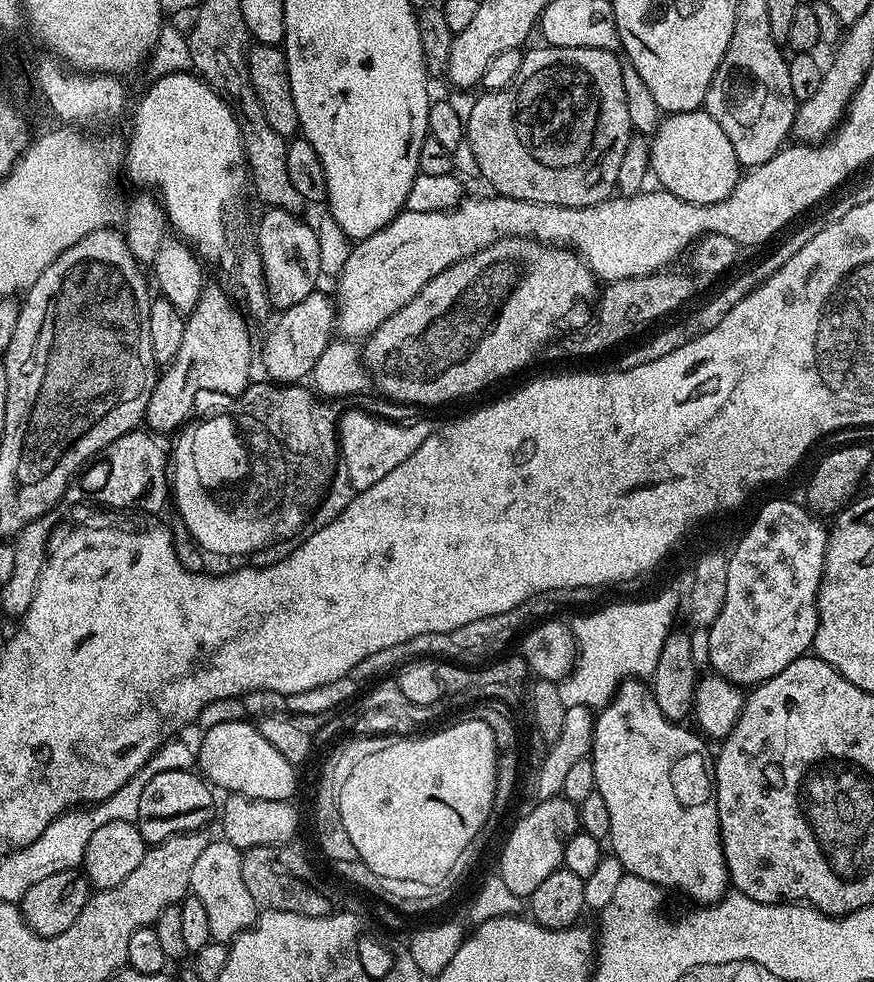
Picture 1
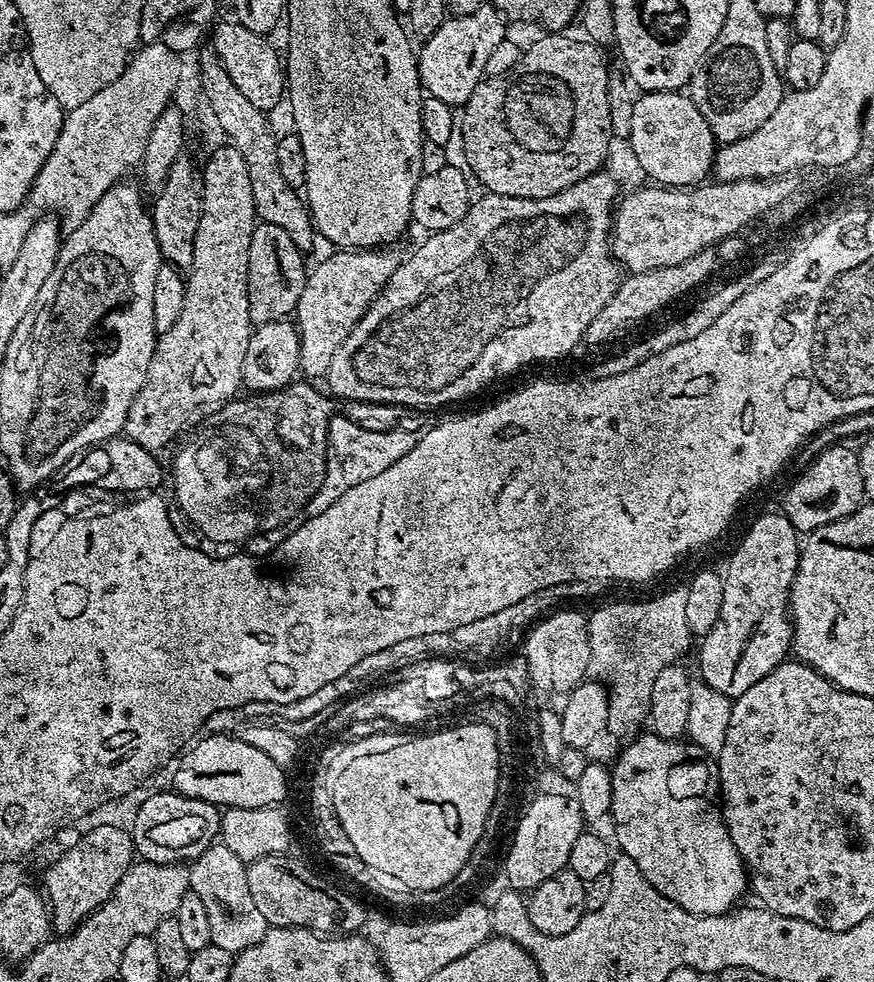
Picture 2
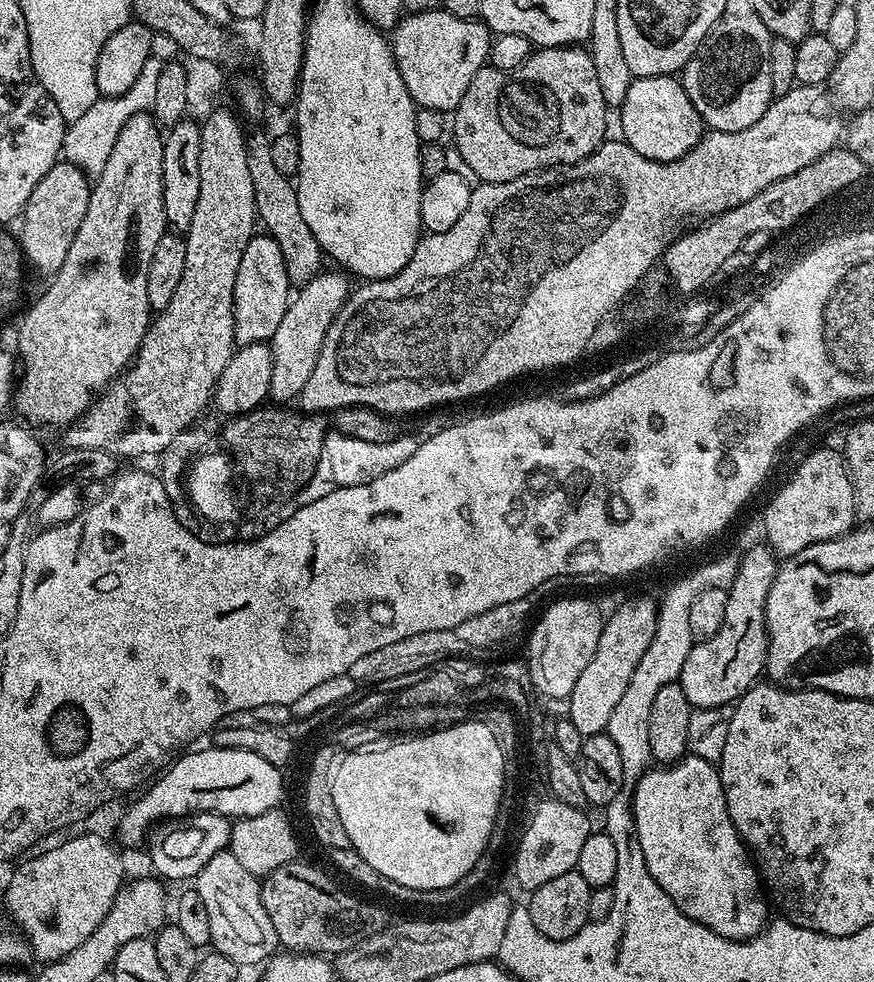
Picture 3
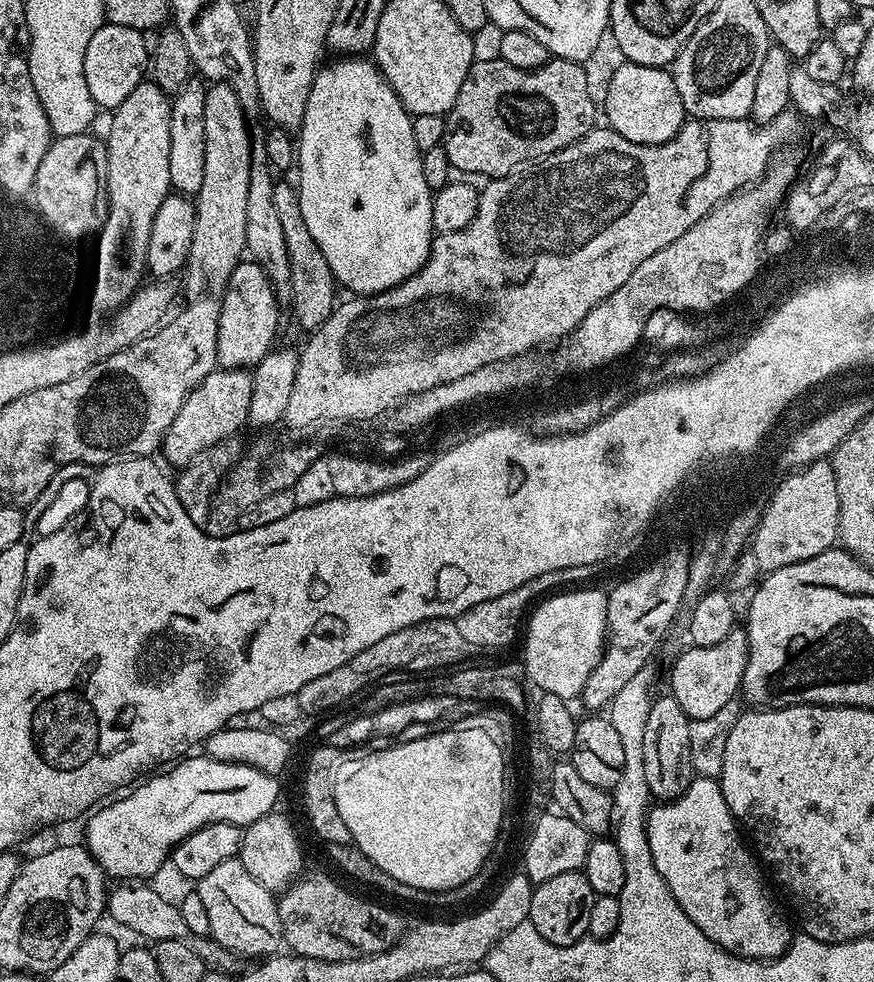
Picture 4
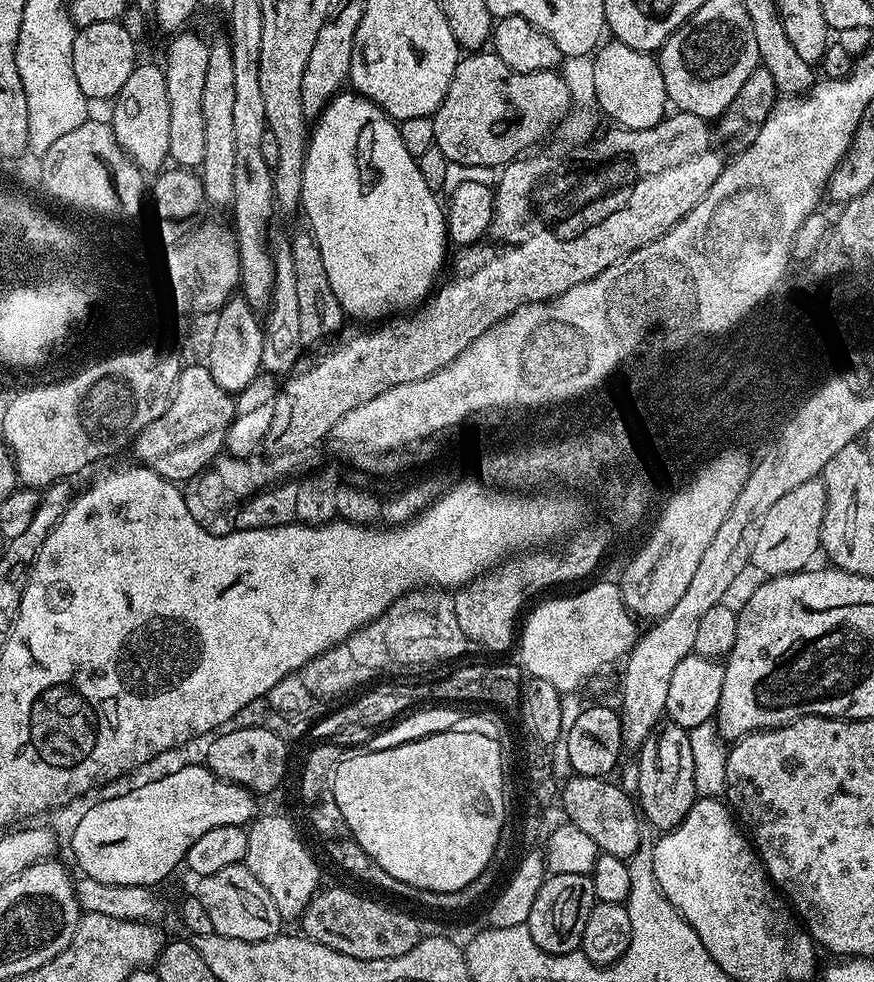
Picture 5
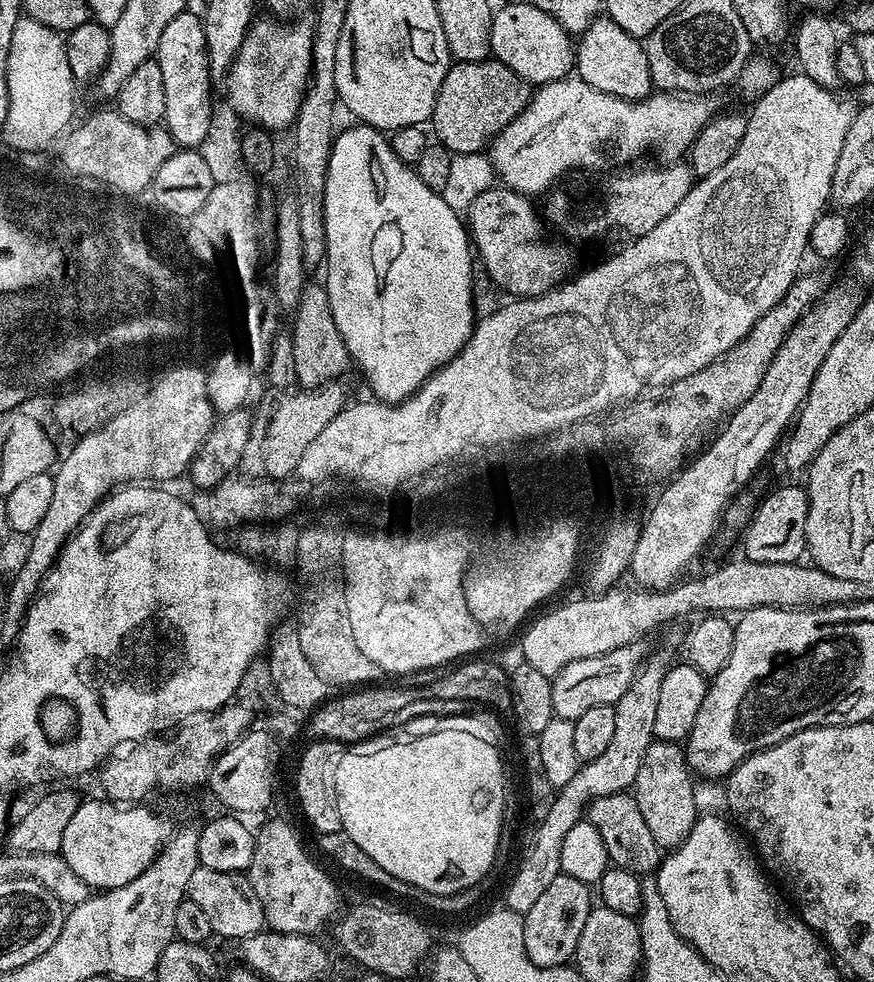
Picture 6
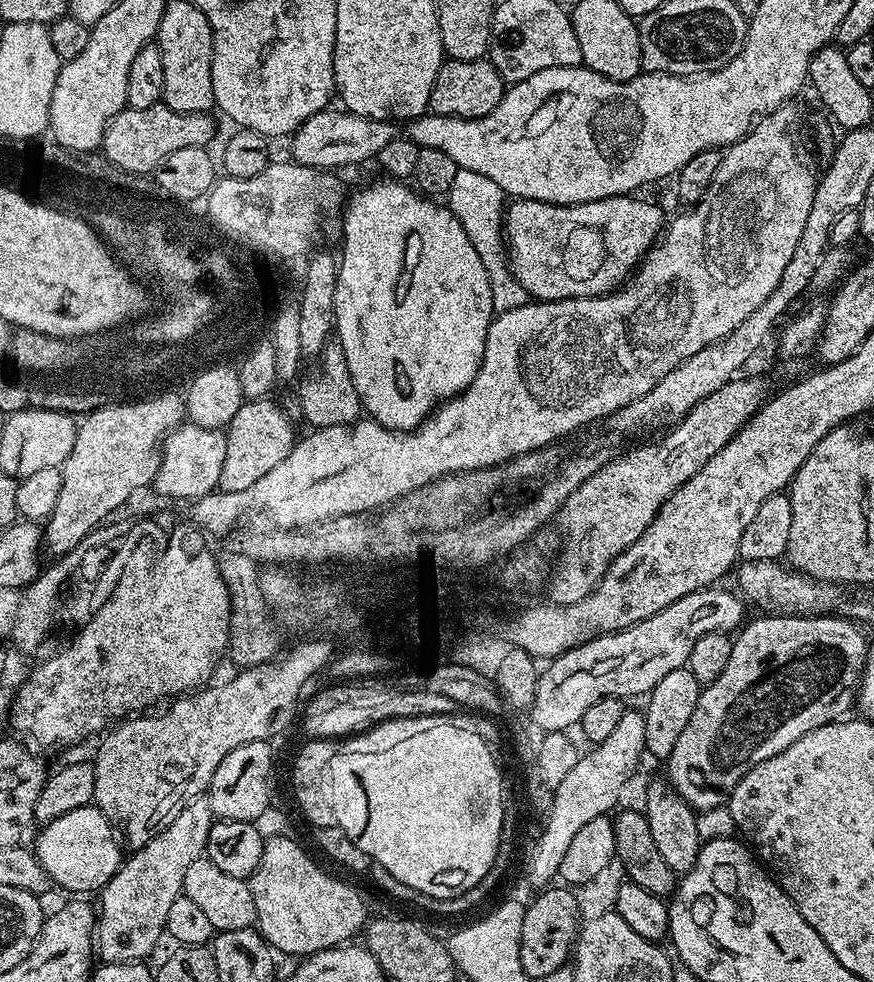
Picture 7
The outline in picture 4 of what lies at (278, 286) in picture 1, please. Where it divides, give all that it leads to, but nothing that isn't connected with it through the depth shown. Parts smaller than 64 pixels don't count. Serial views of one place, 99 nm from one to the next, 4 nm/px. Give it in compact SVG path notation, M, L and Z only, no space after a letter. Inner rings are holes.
M251 258L241 259L234 266L226 282L224 296L220 300L218 314L218 340L216 363L220 368L251 369L267 352L272 351L276 341L276 326L280 320L281 305L275 296L271 280Z

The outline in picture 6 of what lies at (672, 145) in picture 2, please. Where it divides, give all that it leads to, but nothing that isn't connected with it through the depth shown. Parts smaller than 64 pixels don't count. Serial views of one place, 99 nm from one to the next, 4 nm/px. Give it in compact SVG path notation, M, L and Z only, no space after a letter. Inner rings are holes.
M597 18L591 27L581 33L576 49L575 75L585 80L594 90L614 94L623 100L642 100L653 91L650 62L644 53L644 45L637 37L626 34L618 22Z

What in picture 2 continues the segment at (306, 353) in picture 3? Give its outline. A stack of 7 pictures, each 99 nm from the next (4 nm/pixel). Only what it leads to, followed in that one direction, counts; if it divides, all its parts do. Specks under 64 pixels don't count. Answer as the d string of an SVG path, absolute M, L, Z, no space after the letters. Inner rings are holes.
M338 250L330 258L326 258L326 262L315 265L308 272L302 286L302 298L298 298L294 313L296 332L300 335L300 372L303 375L327 377L334 350L342 346L342 342L348 337L350 330L354 330L362 314L366 314L374 298L388 285L397 265L398 258L392 250Z

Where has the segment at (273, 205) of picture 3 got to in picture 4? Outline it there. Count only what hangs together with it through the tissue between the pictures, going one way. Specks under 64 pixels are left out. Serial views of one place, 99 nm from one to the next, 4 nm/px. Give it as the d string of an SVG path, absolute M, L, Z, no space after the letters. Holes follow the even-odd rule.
M276 182L273 186L273 202L275 213L278 214L279 224L282 226L283 237L286 238L286 249L290 260L290 290L292 291L292 301L290 309L296 320L302 327L307 330L314 330L318 326L322 326L322 322L326 322L326 318L330 318L333 308L338 303L338 285L336 279L332 277L330 265L326 263L326 257L322 255L322 250L318 246L318 242L314 242L314 237L310 235L310 230L306 227L306 218L302 218L302 206L300 205L300 193L295 187L292 188L288 184Z

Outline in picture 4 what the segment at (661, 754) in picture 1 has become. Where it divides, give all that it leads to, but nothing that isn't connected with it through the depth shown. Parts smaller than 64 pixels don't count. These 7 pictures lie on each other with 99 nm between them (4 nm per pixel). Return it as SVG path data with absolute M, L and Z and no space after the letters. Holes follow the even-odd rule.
M696 776L677 800L657 803L649 811L647 821L650 854L654 854L658 874L662 874L670 894L674 894L690 922L710 942L747 960L771 960L788 949L794 939L793 925L788 925L776 909L764 885L765 873L750 851L730 806L726 806L726 798L722 798L719 779Z

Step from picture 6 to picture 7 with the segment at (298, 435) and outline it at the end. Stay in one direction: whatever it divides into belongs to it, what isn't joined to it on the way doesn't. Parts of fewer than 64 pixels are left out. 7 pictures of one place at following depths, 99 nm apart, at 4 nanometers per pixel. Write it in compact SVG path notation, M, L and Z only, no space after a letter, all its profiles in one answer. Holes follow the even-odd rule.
M275 399L245 400L226 429L226 462L222 462L219 487L225 492L233 492L254 486L262 474L274 470L274 466L290 454L298 439L295 430Z

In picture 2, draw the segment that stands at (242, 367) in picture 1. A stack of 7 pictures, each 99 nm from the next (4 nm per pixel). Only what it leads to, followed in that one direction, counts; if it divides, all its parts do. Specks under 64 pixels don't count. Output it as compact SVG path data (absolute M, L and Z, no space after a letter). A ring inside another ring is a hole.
M231 146L213 147L212 153L208 156L208 161L202 164L202 191L200 193L200 217L198 218L198 234L194 234L194 256L192 264L186 270L186 279L184 282L184 301L182 302L182 312L178 314L178 320L174 322L174 326L170 326L170 330L159 333L156 341L156 349L150 358L150 370L146 374L146 382L142 386L140 393L134 398L134 402L128 411L128 417L124 422L123 435L129 440L138 442L138 446L143 448L151 448L153 450L161 450L184 427L188 424L188 419L192 416L195 408L200 408L203 404L212 404L211 406L220 406L225 402L231 401L237 395L236 391L241 391L242 381L242 358L246 358L246 346L252 337L252 329L254 327L248 310L248 263L250 262L250 238L254 238L254 230L258 223L256 218L256 207L254 206L254 194L250 187L250 174L246 171L246 162L242 158L242 154L238 154L238 150Z

